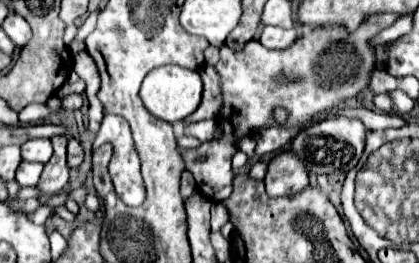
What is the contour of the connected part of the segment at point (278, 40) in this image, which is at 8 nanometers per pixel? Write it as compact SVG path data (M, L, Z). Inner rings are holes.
M264 27L260 35L260 43L268 49L286 49L298 39L296 29L282 29L282 27Z

